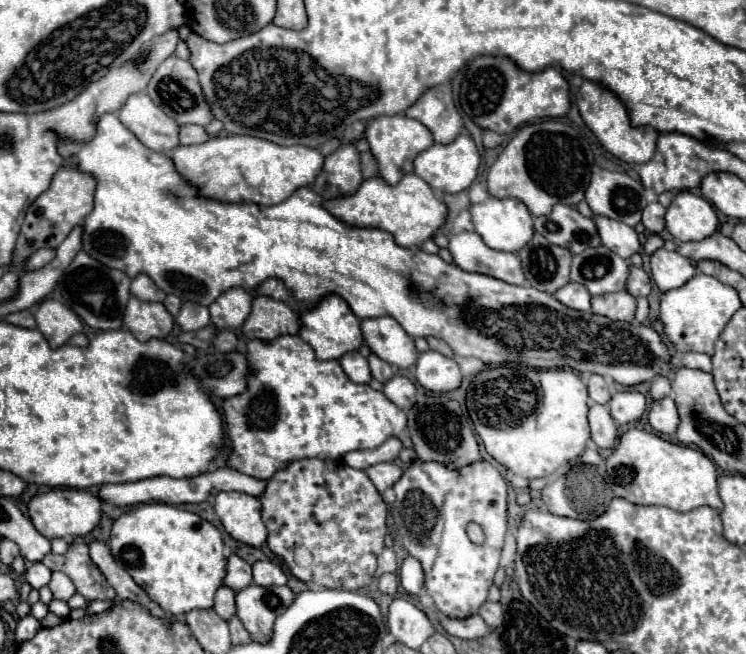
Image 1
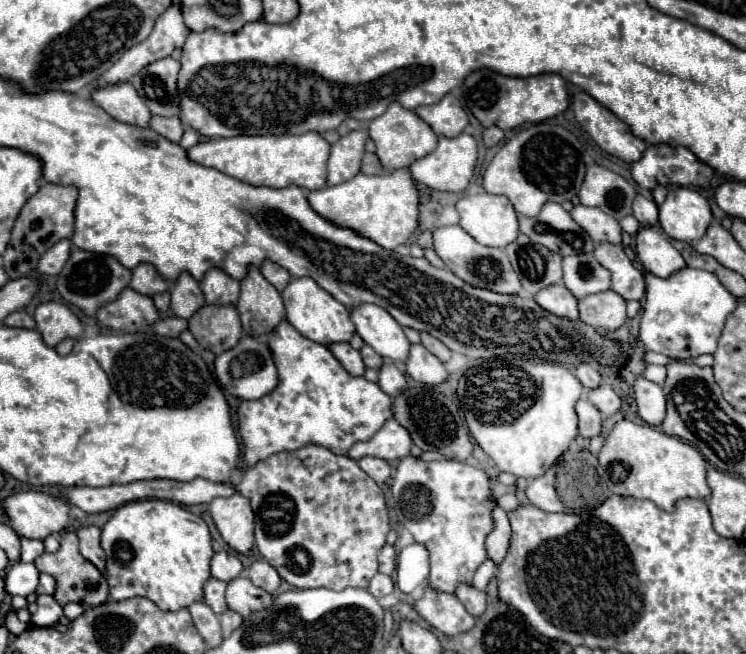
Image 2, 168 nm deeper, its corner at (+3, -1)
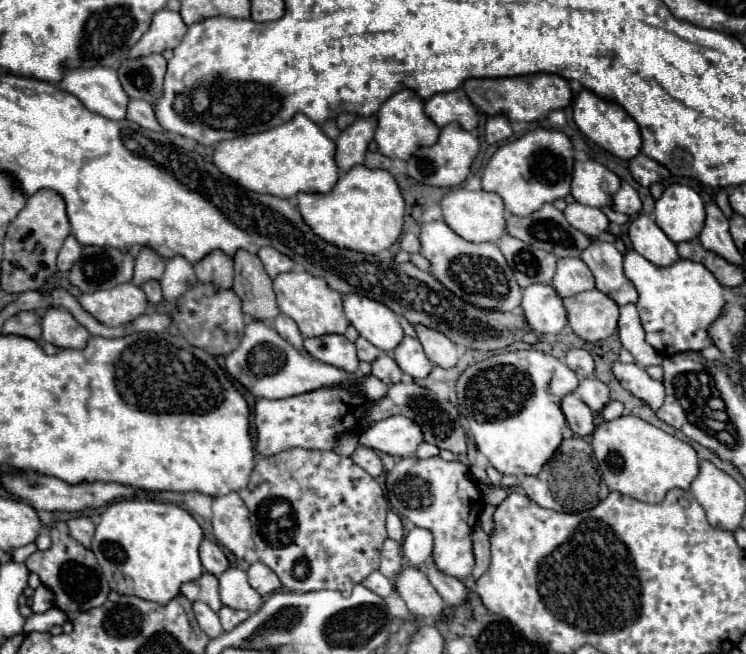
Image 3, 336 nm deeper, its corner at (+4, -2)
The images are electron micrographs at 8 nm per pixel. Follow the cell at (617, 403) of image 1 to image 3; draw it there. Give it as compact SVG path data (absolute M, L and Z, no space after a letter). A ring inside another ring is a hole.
M584 378L580 380L578 388L574 390L578 398L592 410L602 410L610 402L610 390L604 382L596 378Z

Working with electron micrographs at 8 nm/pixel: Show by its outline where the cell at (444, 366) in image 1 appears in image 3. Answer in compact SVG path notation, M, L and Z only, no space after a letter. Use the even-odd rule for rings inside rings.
M404 336L402 342L394 348L394 360L402 372L410 374L416 380L426 378L432 370L430 360L426 360L426 354L422 352L422 344L410 336Z

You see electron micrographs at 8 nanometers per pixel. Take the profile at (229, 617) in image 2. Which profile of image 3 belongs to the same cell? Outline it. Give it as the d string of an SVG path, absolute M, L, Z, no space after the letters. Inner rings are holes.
M222 606L220 612L218 612L218 616L220 616L220 622L222 622L224 630L232 630L232 628L238 626L240 622L244 622L244 620L250 616L250 612L246 612L246 610L234 610L234 608Z

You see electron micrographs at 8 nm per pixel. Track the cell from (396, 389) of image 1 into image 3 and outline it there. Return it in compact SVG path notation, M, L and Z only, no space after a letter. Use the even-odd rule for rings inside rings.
M378 356L372 362L372 376L380 378L384 384L396 384L402 380L402 370L394 364L392 356Z

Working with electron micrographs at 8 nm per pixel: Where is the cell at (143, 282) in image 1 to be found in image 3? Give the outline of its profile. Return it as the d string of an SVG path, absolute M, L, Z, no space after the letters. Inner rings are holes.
M142 248L140 254L136 256L136 266L134 266L134 284L144 284L146 280L160 280L164 272L164 258L158 256L152 248Z

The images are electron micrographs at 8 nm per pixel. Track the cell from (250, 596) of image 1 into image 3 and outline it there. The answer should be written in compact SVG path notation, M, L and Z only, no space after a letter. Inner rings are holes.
M228 568L220 576L220 598L222 604L234 610L256 612L262 604L262 596L254 592L254 588L248 584L246 572L240 568Z

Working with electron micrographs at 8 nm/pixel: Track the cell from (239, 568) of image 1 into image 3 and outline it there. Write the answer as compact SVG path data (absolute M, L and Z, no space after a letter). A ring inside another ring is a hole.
M202 540L202 544L200 544L200 560L202 560L204 570L214 574L214 576L220 576L228 568L226 554L212 540Z

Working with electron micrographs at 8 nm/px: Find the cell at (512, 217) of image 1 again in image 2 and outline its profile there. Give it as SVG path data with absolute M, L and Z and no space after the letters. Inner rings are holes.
M479 193L479 195L465 195L457 201L457 211L461 215L459 225L477 241L487 247L507 247L519 237L519 219L517 211L511 205L511 201L503 195L489 195L489 193Z

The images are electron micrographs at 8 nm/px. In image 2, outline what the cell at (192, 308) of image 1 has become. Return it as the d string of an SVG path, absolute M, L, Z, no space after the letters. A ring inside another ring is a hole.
M183 273L171 287L171 311L175 317L191 319L205 305L201 287L189 273Z

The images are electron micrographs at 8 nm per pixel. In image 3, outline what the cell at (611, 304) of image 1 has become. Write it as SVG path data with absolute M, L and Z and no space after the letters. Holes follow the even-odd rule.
M596 288L564 298L564 308L570 328L586 342L604 340L618 326L618 304Z

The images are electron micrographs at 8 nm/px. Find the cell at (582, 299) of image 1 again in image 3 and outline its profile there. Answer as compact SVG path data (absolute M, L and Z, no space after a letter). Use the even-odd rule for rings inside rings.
M546 284L524 288L522 312L536 334L558 334L568 322L562 298Z

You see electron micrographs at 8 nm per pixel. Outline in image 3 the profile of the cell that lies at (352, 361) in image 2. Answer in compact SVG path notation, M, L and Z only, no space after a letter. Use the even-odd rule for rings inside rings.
M324 334L318 338L304 338L306 352L326 364L346 368L346 372L358 370L356 346L342 334Z

